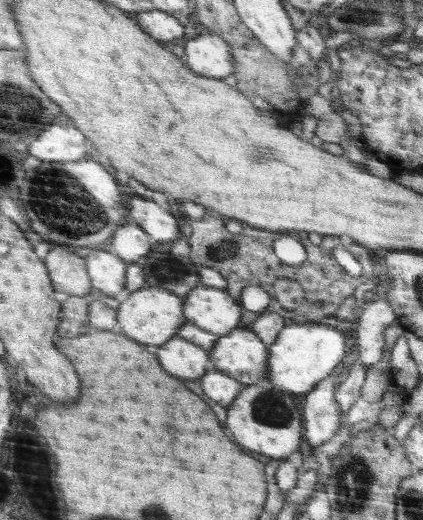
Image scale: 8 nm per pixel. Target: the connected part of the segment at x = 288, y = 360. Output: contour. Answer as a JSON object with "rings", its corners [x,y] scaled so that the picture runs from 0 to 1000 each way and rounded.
{"rings":[[[719,617],[671,627],[652,656],[636,665],[636,721],[629,725],[638,737],[676,756],[721,760],[747,744],[752,735],[771,727],[804,690],[818,679],[818,652],[794,629]]]}

